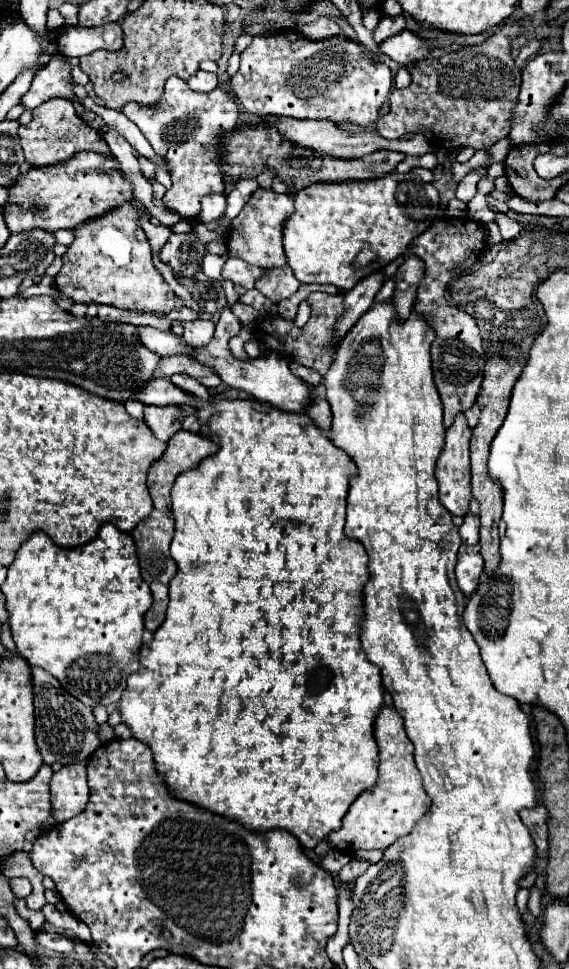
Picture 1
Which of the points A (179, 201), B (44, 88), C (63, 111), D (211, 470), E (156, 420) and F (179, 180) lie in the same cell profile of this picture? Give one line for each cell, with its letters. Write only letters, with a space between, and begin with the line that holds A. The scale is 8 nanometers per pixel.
A F
B
C
D
E

